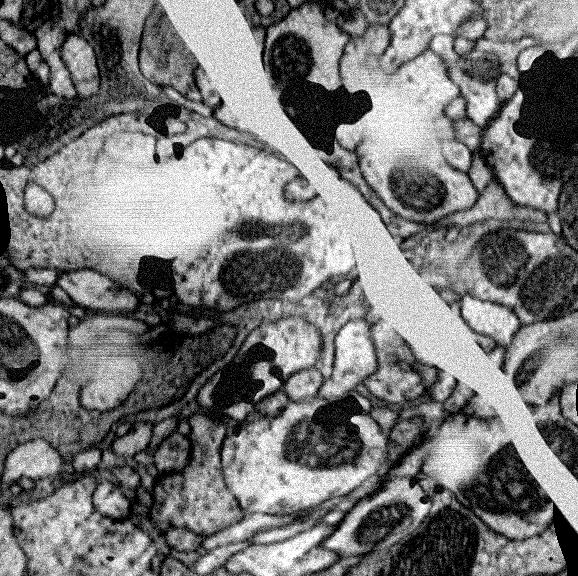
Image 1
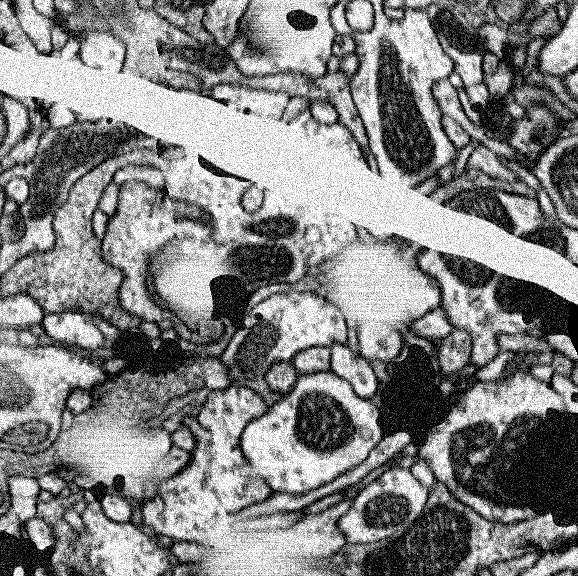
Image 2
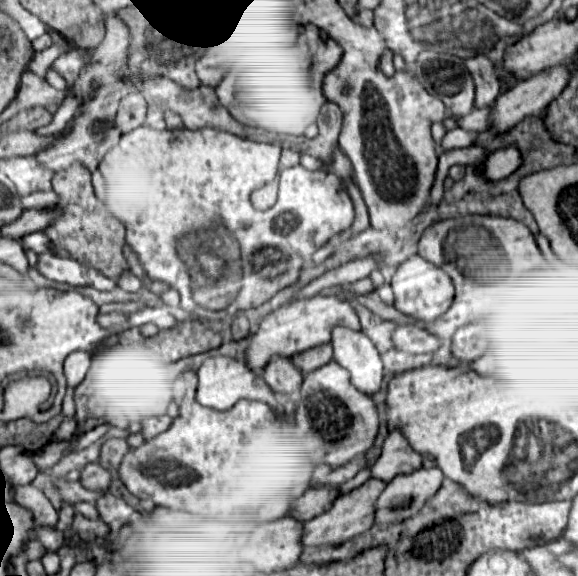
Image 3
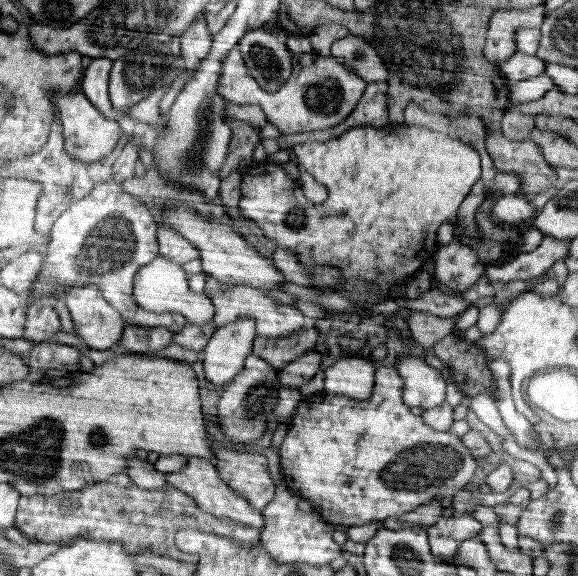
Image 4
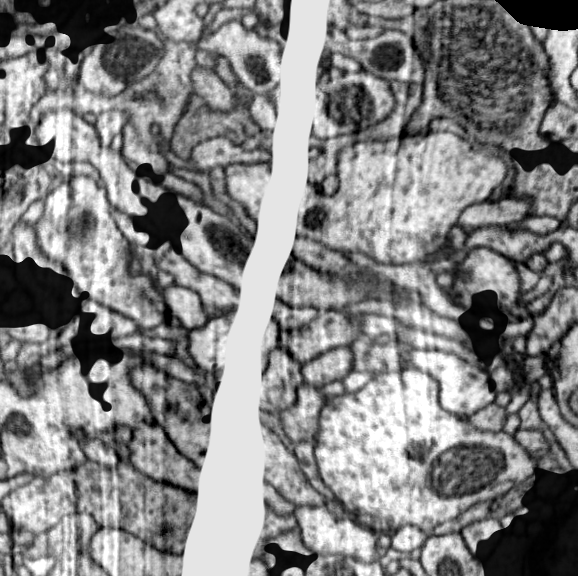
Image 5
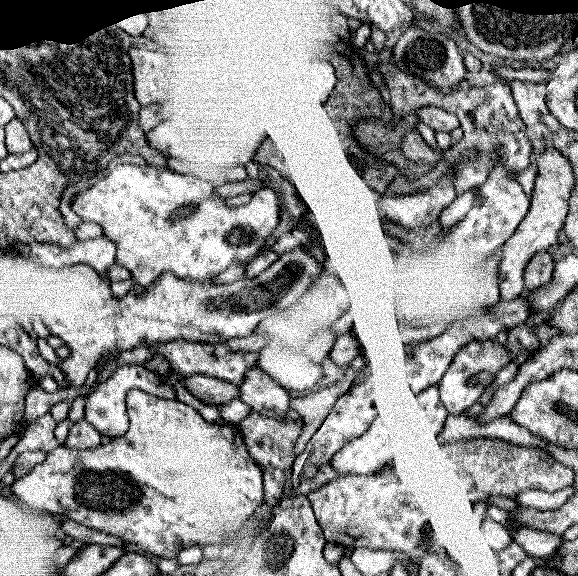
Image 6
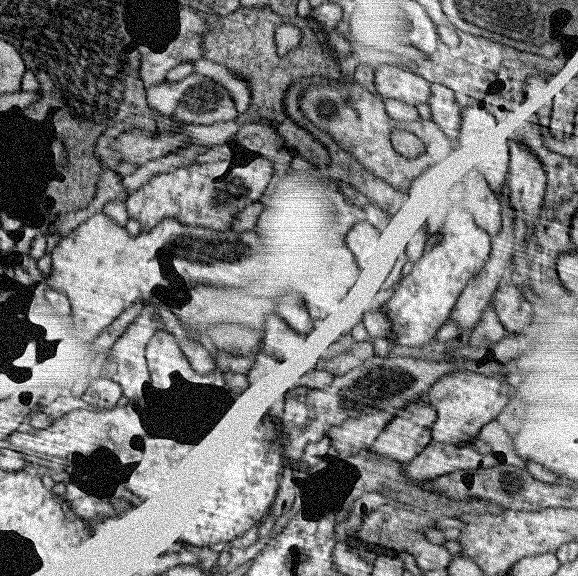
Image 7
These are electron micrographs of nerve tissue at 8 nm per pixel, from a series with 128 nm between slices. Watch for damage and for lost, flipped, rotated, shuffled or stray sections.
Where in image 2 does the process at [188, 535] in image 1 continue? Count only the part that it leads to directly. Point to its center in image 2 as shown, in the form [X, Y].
[185, 552]

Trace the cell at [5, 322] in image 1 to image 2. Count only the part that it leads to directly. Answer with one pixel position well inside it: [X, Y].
[3, 386]

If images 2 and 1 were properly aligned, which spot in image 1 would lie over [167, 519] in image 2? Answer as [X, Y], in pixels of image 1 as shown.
[143, 506]

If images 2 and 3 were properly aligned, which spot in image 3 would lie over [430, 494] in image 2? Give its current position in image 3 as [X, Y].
[441, 492]

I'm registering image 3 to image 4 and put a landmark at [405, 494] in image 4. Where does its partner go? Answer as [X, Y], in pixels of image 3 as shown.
[172, 494]

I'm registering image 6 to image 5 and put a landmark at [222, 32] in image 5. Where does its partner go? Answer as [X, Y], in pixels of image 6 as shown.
[352, 39]

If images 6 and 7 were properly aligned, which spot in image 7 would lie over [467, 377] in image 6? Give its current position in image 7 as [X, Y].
[457, 417]

